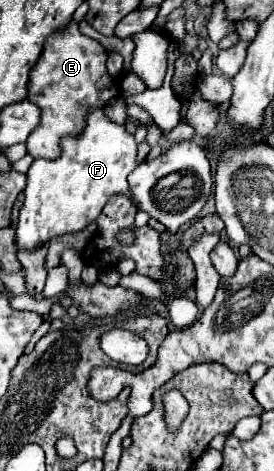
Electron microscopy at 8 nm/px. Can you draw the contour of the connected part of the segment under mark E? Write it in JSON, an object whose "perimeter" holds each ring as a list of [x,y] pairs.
{"perimeter":[[[72,22],[66,30],[52,34],[46,44],[44,44],[44,52],[38,60],[38,64],[34,66],[32,74],[30,74],[30,82],[28,82],[28,100],[34,102],[40,108],[40,126],[36,126],[36,130],[32,130],[32,134],[28,136],[26,144],[28,144],[28,154],[32,158],[46,158],[52,160],[56,158],[62,150],[60,150],[60,140],[64,136],[78,136],[86,124],[86,110],[90,106],[106,106],[106,102],[110,98],[120,96],[120,82],[116,78],[112,78],[106,70],[106,50],[100,42],[80,34],[78,24]]]}

